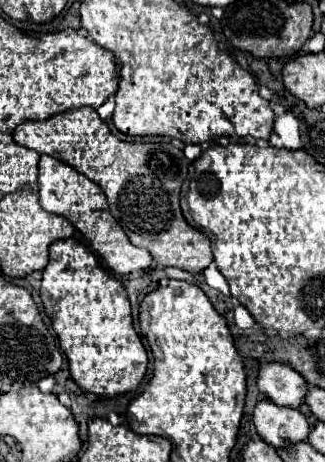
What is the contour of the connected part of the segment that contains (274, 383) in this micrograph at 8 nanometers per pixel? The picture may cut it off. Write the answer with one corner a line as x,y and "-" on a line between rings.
287,364
261,366
257,386
271,402
285,408
299,408
309,390
305,378

